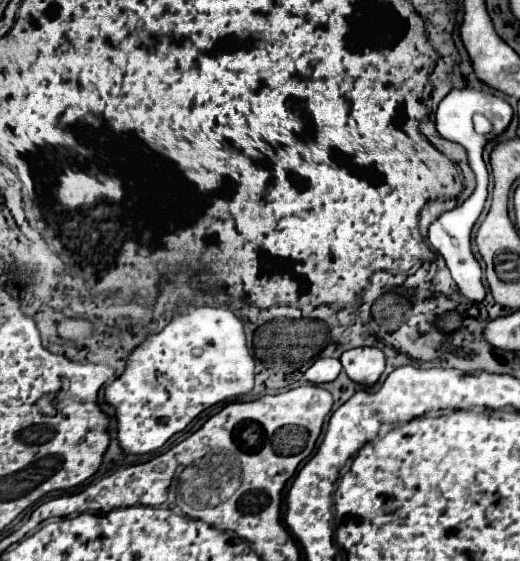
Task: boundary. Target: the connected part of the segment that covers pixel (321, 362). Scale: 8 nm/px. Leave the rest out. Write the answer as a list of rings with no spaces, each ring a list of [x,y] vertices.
[[[318,359],[306,373],[304,379],[312,385],[320,385],[320,383],[330,383],[338,377],[338,373],[342,371],[342,363],[338,359]]]

